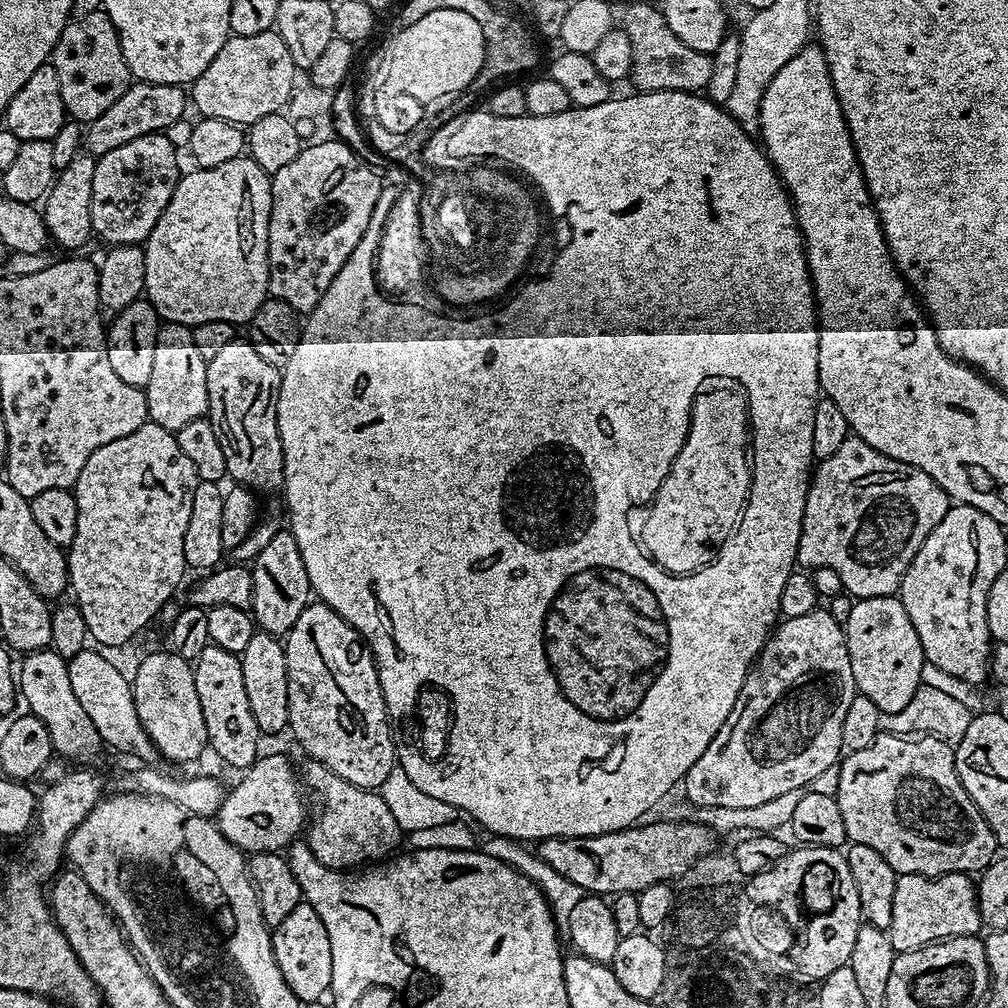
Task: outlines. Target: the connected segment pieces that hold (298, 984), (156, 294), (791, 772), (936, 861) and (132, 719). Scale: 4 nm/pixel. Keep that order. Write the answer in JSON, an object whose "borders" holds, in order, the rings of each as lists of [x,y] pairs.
{"borders":[[[[301,902],[282,918],[280,924],[271,929],[274,958],[278,962],[278,970],[282,970],[282,978],[286,978],[286,986],[294,990],[301,1005],[308,1006],[315,1000],[329,995],[332,986],[332,959],[330,958],[330,934],[326,934],[326,926],[322,926],[322,918],[318,918],[318,910],[307,902]]],[[[247,154],[230,158],[230,162],[221,162],[218,166],[196,168],[191,171],[185,171],[181,175],[166,210],[162,210],[162,218],[158,218],[154,230],[142,245],[146,258],[146,282],[144,283],[146,299],[156,308],[156,314],[161,321],[170,324],[195,326],[202,322],[230,322],[237,326],[247,325],[258,310],[258,306],[262,306],[262,302],[268,296],[268,223],[272,205],[272,181],[269,173],[264,172],[262,166],[258,166],[258,162],[254,162]]],[[[817,606],[810,614],[798,614],[798,618],[784,618],[777,623],[769,636],[764,649],[756,655],[752,662],[752,668],[746,674],[742,682],[742,690],[734,702],[734,710],[722,722],[722,730],[714,734],[710,746],[702,750],[702,758],[690,766],[690,770],[685,774],[682,781],[682,789],[686,795],[687,803],[696,805],[697,808],[702,806],[762,806],[762,802],[770,802],[778,798],[781,794],[786,794],[790,790],[799,788],[807,789],[814,778],[823,772],[831,772],[837,767],[838,761],[842,756],[844,743],[842,742],[842,721],[846,718],[846,710],[850,702],[854,702],[857,695],[856,683],[854,682],[854,670],[850,670],[850,654],[848,653],[848,638],[844,634],[844,625],[839,624],[828,613],[827,607]]],[[[881,734],[874,742],[870,742],[870,746],[866,746],[866,750],[848,752],[839,761],[838,771],[840,777],[835,797],[838,802],[838,810],[842,810],[842,822],[846,822],[848,840],[854,844],[870,846],[870,850],[878,850],[878,854],[882,854],[882,858],[886,858],[886,862],[890,862],[890,866],[897,874],[901,876],[945,876],[951,872],[979,874],[993,860],[997,859],[998,845],[994,838],[994,830],[990,830],[986,818],[978,810],[978,806],[970,798],[970,794],[966,794],[966,790],[956,773],[956,754],[949,741],[931,734],[924,734],[919,738],[909,738],[904,734]]],[[[85,650],[79,652],[73,660],[68,661],[68,673],[70,674],[70,686],[74,689],[74,698],[86,710],[90,722],[98,730],[101,741],[120,752],[133,752],[145,765],[152,766],[157,763],[158,753],[152,745],[152,740],[146,734],[142,722],[138,718],[138,710],[134,706],[132,697],[132,685],[129,677],[123,676],[106,657],[105,653]]]]}

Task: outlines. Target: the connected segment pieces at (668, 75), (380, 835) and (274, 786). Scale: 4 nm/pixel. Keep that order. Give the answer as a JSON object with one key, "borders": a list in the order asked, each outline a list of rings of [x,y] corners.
{"borders":[[[[632,4],[624,12],[622,27],[626,38],[630,38],[630,58],[632,59],[632,74],[630,84],[636,92],[661,92],[674,90],[675,92],[703,93],[710,82],[712,57],[702,50],[694,50],[694,46],[686,46],[670,26],[666,26],[666,18],[659,7],[652,4]]],[[[314,759],[303,762],[302,784],[310,793],[306,842],[314,858],[327,868],[356,870],[391,857],[397,851],[395,848],[402,844],[402,833],[383,795],[376,790],[354,786],[346,782],[346,778],[338,778],[338,774]]],[[[272,752],[269,756],[257,756],[241,776],[244,777],[233,788],[227,789],[222,806],[216,811],[216,828],[245,854],[287,849],[306,828],[306,796],[297,769],[296,772],[292,769],[291,762],[282,753]]]]}

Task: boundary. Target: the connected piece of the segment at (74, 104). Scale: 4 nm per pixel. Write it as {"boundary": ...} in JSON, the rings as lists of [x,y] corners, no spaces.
{"boundary":[[[103,10],[86,14],[86,18],[69,19],[54,46],[50,63],[58,74],[65,113],[76,122],[91,122],[98,114],[110,110],[130,83],[116,28]]]}

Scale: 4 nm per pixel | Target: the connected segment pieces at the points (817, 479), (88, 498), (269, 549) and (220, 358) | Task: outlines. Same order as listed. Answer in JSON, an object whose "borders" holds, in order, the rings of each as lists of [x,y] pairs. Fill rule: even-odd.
{"borders":[[[[852,434],[830,458],[815,465],[808,486],[806,510],[802,518],[800,541],[796,551],[796,564],[804,570],[829,568],[842,578],[844,592],[852,598],[865,600],[879,596],[896,596],[900,583],[922,542],[942,522],[948,513],[948,493],[913,464],[898,462]]],[[[154,423],[143,424],[134,430],[134,434],[126,434],[126,438],[118,438],[118,442],[106,442],[82,466],[82,474],[78,474],[74,485],[74,495],[78,506],[78,530],[74,534],[72,543],[67,545],[66,555],[68,558],[68,583],[71,595],[74,597],[75,604],[82,610],[82,618],[86,618],[89,637],[96,640],[105,649],[120,648],[127,640],[132,640],[156,615],[160,612],[160,607],[171,598],[176,592],[176,587],[180,584],[180,579],[186,573],[184,562],[184,551],[182,542],[186,538],[186,522],[190,522],[190,502],[194,498],[194,490],[198,483],[198,477],[194,470],[194,462],[182,454],[182,446],[178,446],[175,435],[167,432],[162,426]]],[[[279,530],[267,547],[250,564],[254,578],[254,598],[250,609],[259,631],[283,638],[298,622],[302,610],[313,599],[310,578],[306,578],[306,565],[302,563],[302,553],[298,542],[290,530]]],[[[244,338],[232,340],[230,346],[214,354],[206,370],[206,416],[214,426],[214,434],[218,434],[228,476],[257,494],[279,493],[284,487],[284,455],[276,409],[281,375],[281,369],[270,366]]]]}

